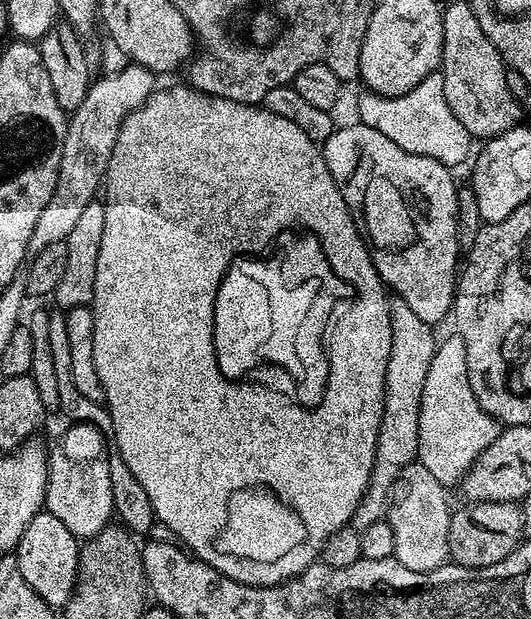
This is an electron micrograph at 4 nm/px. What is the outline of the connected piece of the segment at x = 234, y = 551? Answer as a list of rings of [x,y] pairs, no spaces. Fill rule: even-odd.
[[[181,85],[181,87],[168,87],[163,89],[157,89],[152,92],[152,95],[141,107],[134,109],[128,116],[124,118],[124,123],[120,126],[120,132],[118,133],[118,141],[114,141],[114,153],[110,157],[108,162],[108,174],[104,176],[102,184],[102,202],[104,204],[104,212],[106,213],[106,229],[102,229],[102,245],[98,249],[98,273],[94,277],[94,297],[90,304],[92,308],[92,316],[94,317],[94,369],[98,369],[98,381],[102,381],[102,389],[104,390],[104,403],[108,409],[108,416],[112,419],[114,425],[114,450],[120,454],[122,461],[126,461],[126,469],[130,469],[130,473],[134,473],[134,477],[138,477],[138,485],[142,485],[142,489],[146,489],[146,497],[150,501],[152,506],[152,514],[164,527],[169,527],[174,534],[177,535],[175,538],[179,540],[181,544],[195,558],[200,559],[206,565],[210,565],[214,569],[218,569],[218,573],[222,573],[226,577],[230,577],[234,581],[239,583],[245,583],[246,585],[254,585],[255,587],[269,587],[275,583],[282,583],[286,579],[293,579],[296,575],[301,575],[306,568],[311,567],[313,563],[317,562],[319,553],[324,547],[324,542],[330,537],[330,533],[334,533],[338,529],[349,526],[352,522],[352,514],[354,509],[358,509],[358,505],[362,501],[362,497],[368,491],[368,482],[370,481],[370,473],[372,472],[372,466],[374,465],[374,453],[376,452],[376,446],[378,445],[378,433],[380,432],[380,426],[382,425],[382,413],[384,412],[384,382],[386,381],[386,361],[390,361],[390,317],[382,317],[378,321],[378,351],[374,351],[374,355],[364,355],[364,349],[362,349],[362,355],[358,355],[360,351],[354,351],[354,347],[350,349],[350,371],[348,371],[348,363],[346,359],[340,361],[340,367],[332,364],[329,359],[332,357],[332,339],[335,338],[335,326],[338,322],[342,321],[347,314],[347,311],[351,310],[351,307],[355,306],[355,303],[360,300],[359,288],[352,280],[348,279],[348,276],[341,274],[336,271],[336,267],[332,265],[332,260],[328,255],[294,255],[292,259],[288,259],[288,263],[284,263],[284,269],[282,273],[276,273],[278,271],[278,259],[282,251],[278,253],[272,253],[270,257],[264,257],[258,261],[258,267],[254,265],[246,265],[242,269],[246,269],[246,275],[260,275],[258,279],[264,281],[264,291],[276,291],[274,295],[266,295],[266,297],[272,297],[270,303],[240,303],[236,311],[228,311],[228,319],[220,319],[216,313],[214,313],[214,303],[212,303],[212,291],[216,291],[216,275],[220,275],[220,271],[224,271],[224,263],[226,263],[226,253],[230,256],[230,247],[234,241],[236,241],[236,247],[242,239],[248,239],[250,237],[244,237],[244,235],[226,235],[226,233],[232,233],[232,231],[256,231],[256,233],[272,233],[272,231],[280,231],[280,227],[285,227],[287,224],[292,224],[293,221],[299,221],[300,223],[308,224],[308,227],[320,231],[322,235],[326,233],[340,233],[344,235],[342,237],[342,245],[354,245],[356,247],[356,257],[354,257],[354,265],[356,269],[360,269],[360,281],[366,283],[368,289],[374,289],[374,281],[372,281],[372,275],[380,275],[378,269],[374,265],[372,260],[372,253],[368,249],[368,244],[364,242],[364,237],[360,231],[356,228],[356,223],[352,219],[352,208],[348,206],[348,203],[342,197],[340,187],[334,181],[334,177],[330,173],[330,169],[326,165],[324,156],[321,148],[314,142],[310,141],[310,137],[306,137],[306,133],[302,133],[302,129],[298,129],[298,125],[293,125],[292,122],[286,121],[286,117],[278,117],[278,113],[270,113],[262,105],[253,105],[250,103],[239,103],[238,101],[230,101],[229,99],[223,99],[222,97],[214,97],[213,95],[207,95],[205,91],[196,91],[193,87],[187,85]],[[310,320],[320,329],[322,335],[310,335],[308,334],[308,325]],[[278,369],[278,391],[287,391],[292,394],[293,391],[319,391],[324,390],[324,396],[321,399],[321,403],[312,410],[308,410],[305,407],[300,406],[299,408],[293,408],[288,410],[288,414],[282,417],[282,421],[274,421],[278,425],[266,425],[266,403],[264,407],[260,407],[260,403],[256,403],[256,395],[252,395],[252,391],[236,391],[236,387],[228,387],[234,385],[234,383],[244,383],[244,381],[234,381],[234,377],[238,379],[260,379],[258,375],[260,373],[266,373],[266,371],[276,371]]]

